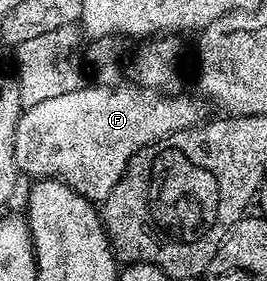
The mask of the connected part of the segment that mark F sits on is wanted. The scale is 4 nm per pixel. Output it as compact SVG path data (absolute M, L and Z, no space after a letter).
M120 83L115 87L91 84L69 91L66 95L58 95L57 98L45 99L37 105L29 105L23 110L17 123L16 168L23 176L25 173L28 179L59 178L88 201L102 203L124 178L132 156L139 149L161 141L179 129L192 128L201 117L199 107L188 97L141 89L135 83Z

